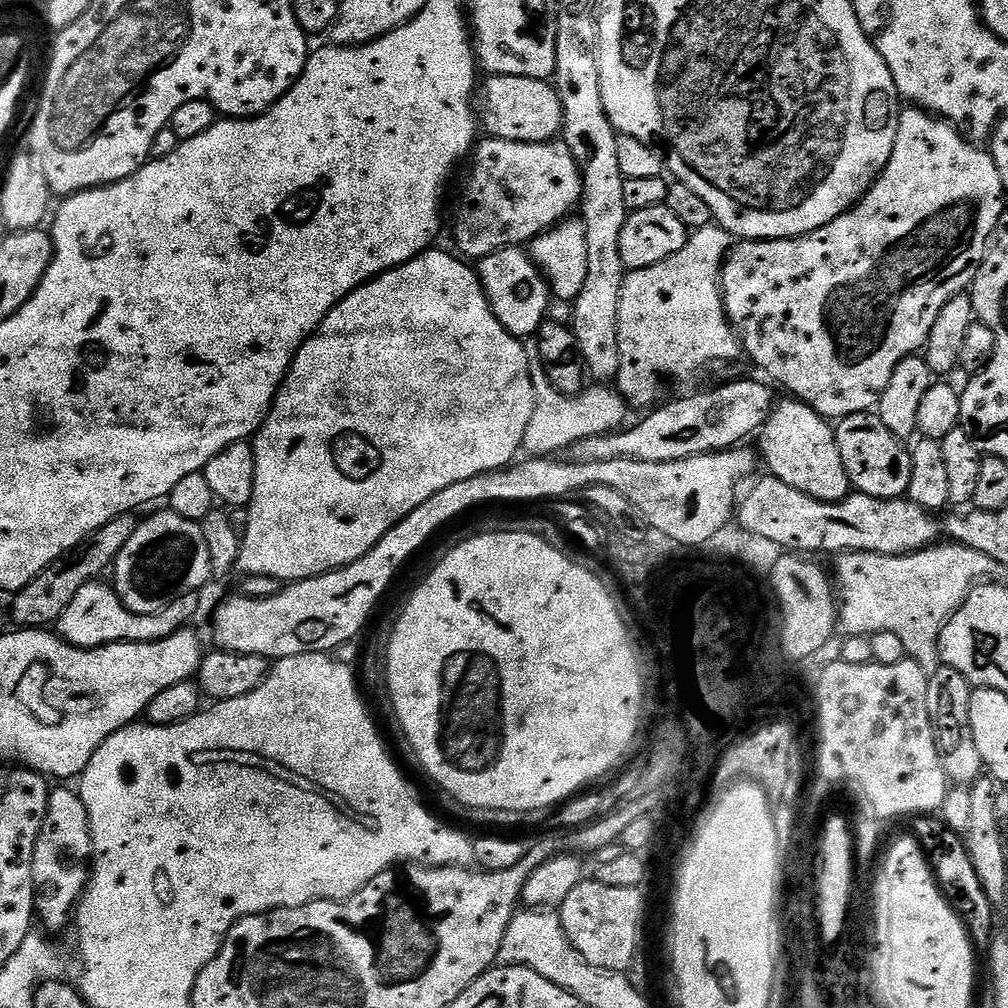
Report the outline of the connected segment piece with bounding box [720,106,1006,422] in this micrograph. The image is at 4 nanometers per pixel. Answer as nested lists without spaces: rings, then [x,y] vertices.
[[[905,107],[900,114],[890,162],[886,162],[868,193],[855,206],[834,218],[834,222],[826,222],[826,226],[807,232],[804,236],[792,236],[789,240],[740,240],[733,243],[724,258],[724,266],[720,269],[720,295],[724,297],[724,313],[732,323],[732,330],[740,341],[743,355],[749,356],[773,385],[781,384],[788,391],[785,393],[789,397],[808,404],[819,416],[829,421],[839,422],[850,414],[873,411],[882,398],[886,385],[890,383],[894,366],[923,349],[930,329],[938,318],[938,310],[942,310],[942,306],[946,306],[950,298],[965,295],[971,289],[995,237],[998,222],[1006,210],[1006,190],[1002,186],[1002,177],[998,175],[998,166],[994,166],[991,151],[984,149],[983,152],[980,148],[983,147],[965,139],[947,120],[939,119],[922,108]]]

